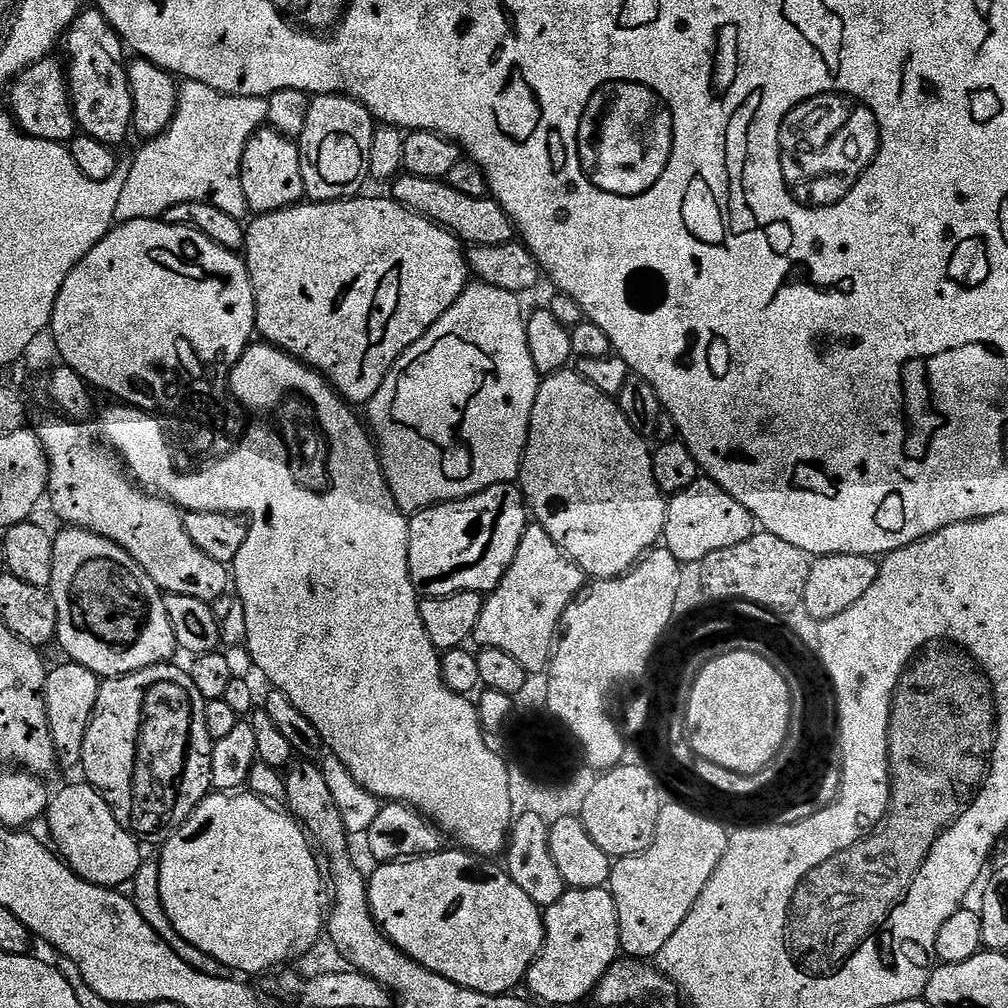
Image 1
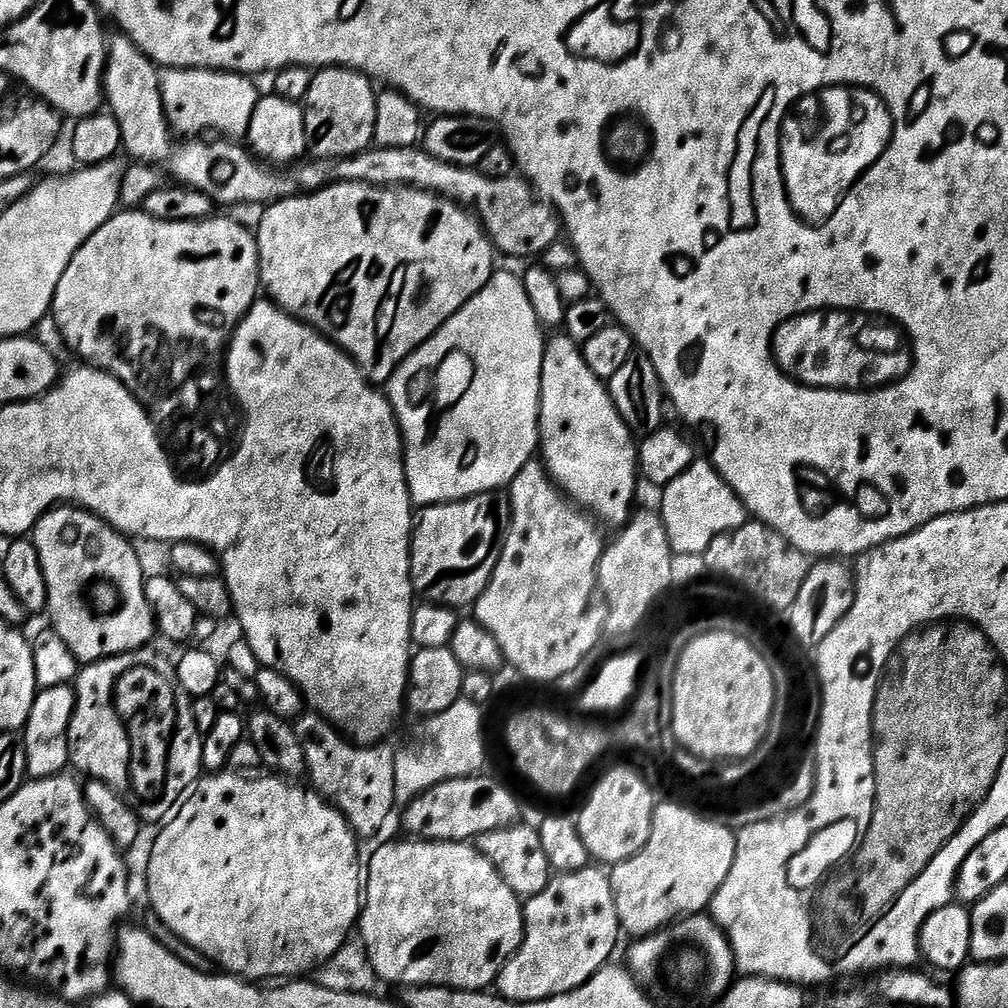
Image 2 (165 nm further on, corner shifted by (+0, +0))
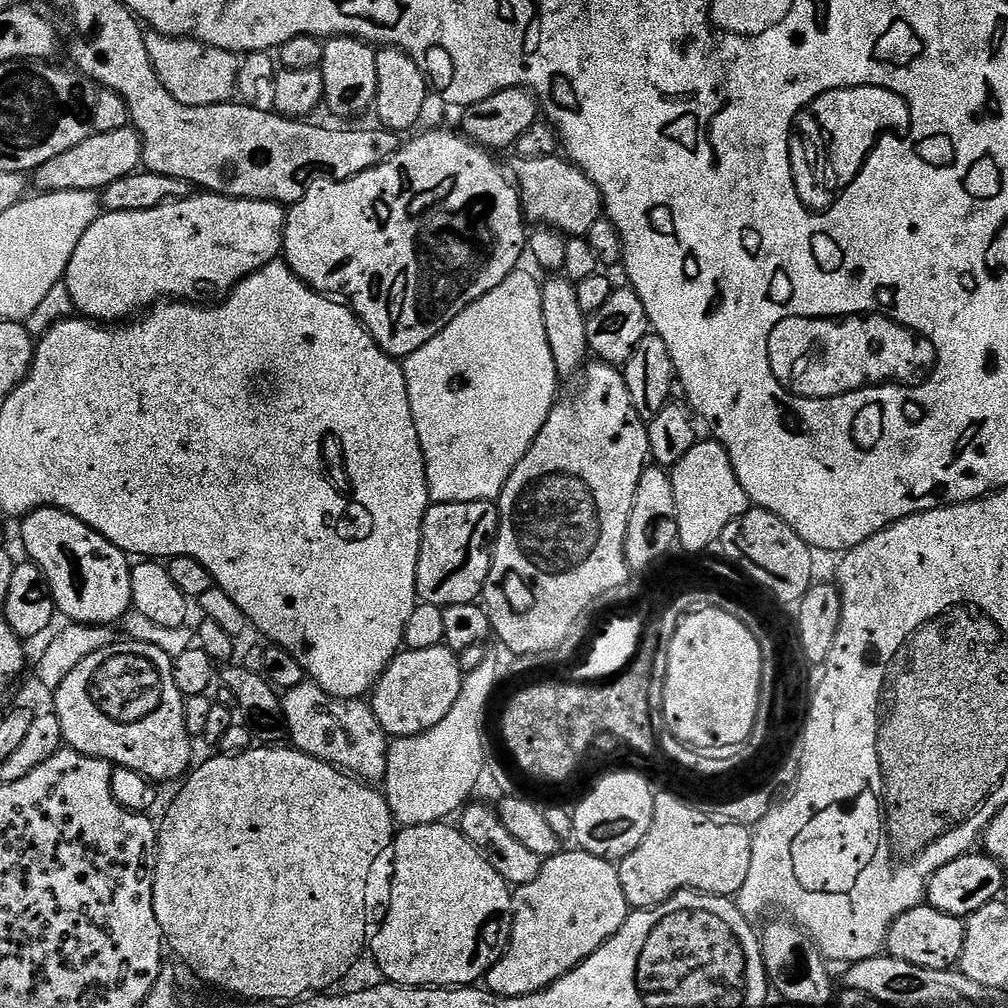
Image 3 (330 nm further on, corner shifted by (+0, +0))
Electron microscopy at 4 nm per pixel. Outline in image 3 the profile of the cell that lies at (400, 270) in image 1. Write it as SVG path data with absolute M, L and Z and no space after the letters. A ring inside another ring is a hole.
M459 131L424 132L421 136L413 135L412 141L401 143L400 149L386 162L374 166L374 170L366 170L366 174L358 174L349 180L315 180L306 190L306 194L287 209L284 217L283 263L287 264L298 279L316 292L322 292L332 298L343 298L348 307L356 313L364 323L364 328L378 342L378 346L388 356L403 358L414 354L430 338L434 338L466 306L478 302L482 294L490 294L498 282L502 282L509 274L521 267L520 259L526 256L526 221L520 205L520 192L510 179L509 173L496 165L491 151L472 143Z

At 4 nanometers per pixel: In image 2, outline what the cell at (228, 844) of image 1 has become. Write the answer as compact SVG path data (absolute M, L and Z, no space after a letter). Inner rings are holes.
M232 770L205 775L195 785L194 795L185 799L175 815L159 829L161 832L157 834L152 844L152 853L148 856L148 900L152 903L151 911L154 915L163 924L170 926L170 930L178 934L182 942L206 954L206 958L210 958L217 969L249 982L303 978L306 970L312 969L312 964L324 960L324 956L334 954L336 944L340 944L344 935L350 934L357 927L362 911L362 860L360 864L360 848L356 845L358 837L348 820L311 787L299 788L296 785L299 783L289 782L279 775L264 775L268 776L260 776L257 780L251 780L248 777L251 775L237 774Z

